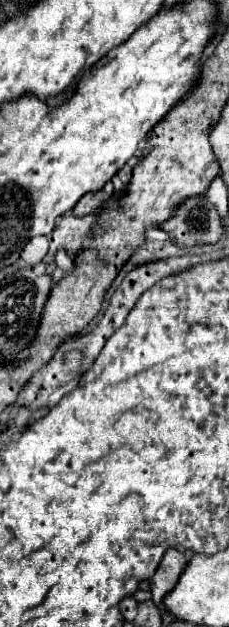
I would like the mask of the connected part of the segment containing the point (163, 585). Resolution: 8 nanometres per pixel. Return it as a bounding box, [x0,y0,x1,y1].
[151,551,187,607]

